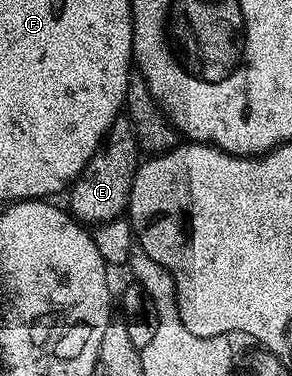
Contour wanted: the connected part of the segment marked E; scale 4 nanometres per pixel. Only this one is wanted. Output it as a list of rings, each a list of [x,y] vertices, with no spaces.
[[[126,116],[116,118],[107,130],[99,151],[85,164],[85,168],[78,178],[71,183],[71,206],[69,210],[78,221],[84,224],[106,224],[114,222],[116,218],[124,217],[127,203],[131,200],[131,189],[135,173],[141,165],[141,151],[139,141],[135,136],[135,129],[131,127],[131,119]]]

